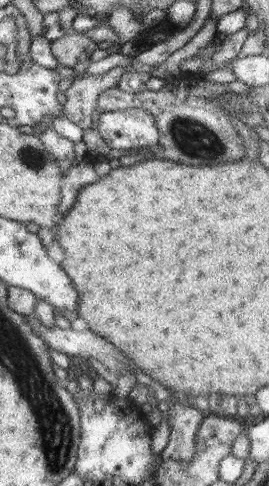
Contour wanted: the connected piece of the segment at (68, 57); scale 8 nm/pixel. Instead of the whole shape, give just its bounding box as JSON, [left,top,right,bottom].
[51,31,98,68]

